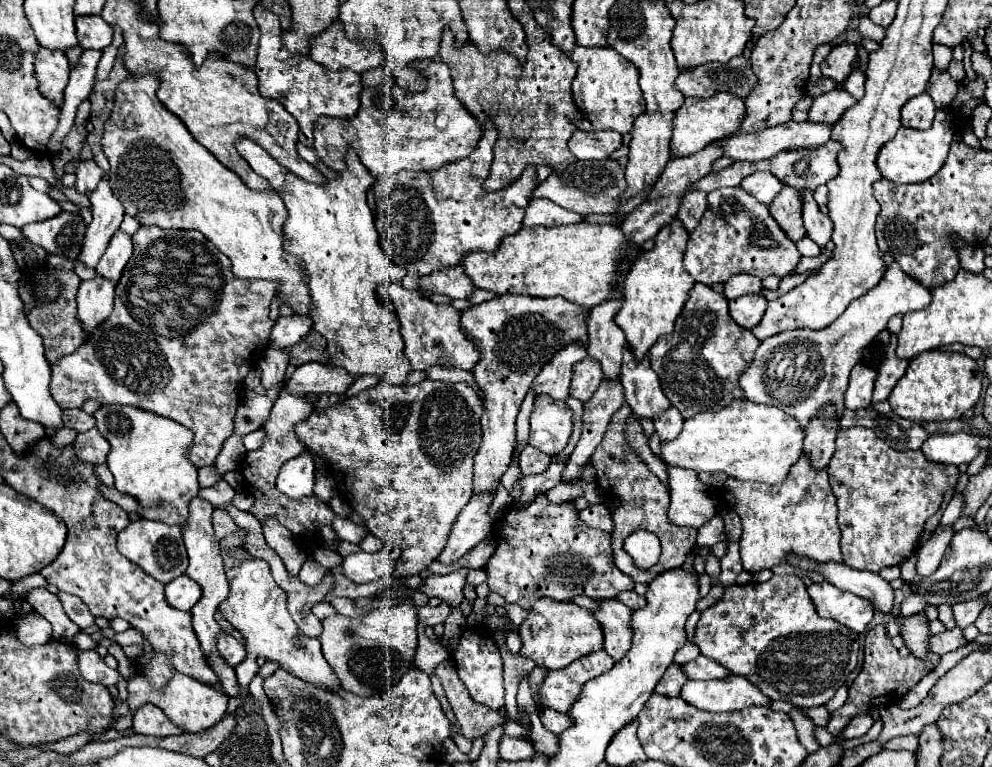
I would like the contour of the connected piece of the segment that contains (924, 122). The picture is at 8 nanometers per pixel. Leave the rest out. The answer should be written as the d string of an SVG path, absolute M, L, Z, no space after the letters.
M919 94L911 98L903 108L901 108L901 124L905 128L915 128L915 130L927 130L933 124L935 116L935 104L929 94Z

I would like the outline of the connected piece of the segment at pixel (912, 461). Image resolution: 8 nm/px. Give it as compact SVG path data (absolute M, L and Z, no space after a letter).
M863 426L839 430L837 450L829 462L827 474L839 508L837 522L841 530L843 562L849 568L871 572L879 572L885 566L897 566L915 552L919 536L923 532L923 522L940 509L947 488L955 486L955 480L959 478L957 466L933 464L923 456L921 450L897 452L889 448L881 438L877 438L871 428Z

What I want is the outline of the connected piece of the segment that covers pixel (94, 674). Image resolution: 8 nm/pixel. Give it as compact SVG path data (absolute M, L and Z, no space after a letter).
M77 650L77 664L81 676L87 682L115 686L121 680L121 674L117 670L111 670L95 650Z

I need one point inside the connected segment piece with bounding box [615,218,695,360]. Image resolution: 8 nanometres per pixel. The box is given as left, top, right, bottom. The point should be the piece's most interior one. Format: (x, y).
(657, 286)

